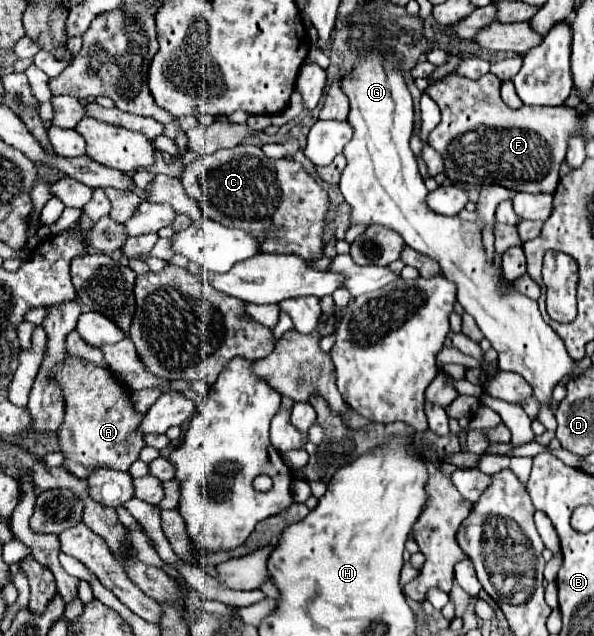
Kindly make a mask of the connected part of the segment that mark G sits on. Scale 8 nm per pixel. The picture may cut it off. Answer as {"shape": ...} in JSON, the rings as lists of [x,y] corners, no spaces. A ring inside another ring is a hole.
{"shape":[[[372,45],[370,49],[360,51],[358,63],[356,63],[354,69],[352,69],[352,79],[344,79],[344,81],[342,81],[342,87],[344,87],[344,93],[346,93],[348,99],[350,99],[348,123],[352,123],[352,127],[354,127],[354,137],[352,137],[350,143],[344,147],[344,155],[346,155],[346,161],[348,161],[348,163],[346,163],[344,175],[342,175],[342,179],[340,179],[340,193],[344,195],[346,203],[350,205],[350,221],[352,221],[352,225],[360,225],[360,223],[362,223],[362,225],[368,225],[368,227],[370,227],[370,225],[384,225],[384,227],[396,231],[396,233],[406,241],[408,247],[412,247],[412,249],[416,249],[416,251],[420,251],[420,253],[424,253],[424,255],[428,255],[428,257],[434,257],[434,259],[440,263],[442,271],[458,285],[458,303],[466,309],[466,313],[470,313],[470,315],[474,317],[474,321],[476,321],[476,325],[480,327],[482,335],[484,335],[484,337],[492,343],[492,347],[498,351],[498,357],[500,357],[498,365],[500,365],[500,369],[502,369],[502,371],[518,373],[518,375],[522,375],[522,377],[532,385],[534,397],[536,397],[536,401],[540,403],[540,409],[538,409],[538,417],[536,417],[536,419],[538,419],[548,431],[556,431],[557,422],[551,410],[552,391],[554,391],[556,385],[560,385],[566,377],[570,377],[570,375],[574,373],[574,369],[578,367],[578,361],[574,361],[574,359],[568,355],[564,341],[562,341],[562,339],[556,335],[556,331],[542,319],[542,315],[540,315],[540,311],[538,311],[538,303],[532,301],[532,299],[528,299],[528,297],[524,297],[524,295],[520,295],[520,293],[516,293],[516,291],[512,289],[510,283],[506,283],[502,277],[496,277],[496,267],[494,267],[494,265],[486,265],[486,255],[484,255],[484,247],[482,247],[482,237],[480,237],[480,229],[476,227],[476,223],[462,221],[462,219],[458,219],[458,217],[436,215],[436,213],[428,211],[428,207],[424,207],[424,195],[428,193],[428,189],[426,189],[426,185],[424,185],[424,181],[422,181],[422,177],[420,177],[420,173],[418,173],[418,163],[416,163],[416,157],[414,157],[414,153],[412,153],[412,149],[410,149],[410,137],[412,137],[412,125],[414,125],[414,107],[412,107],[412,97],[410,97],[410,93],[408,93],[408,87],[406,87],[406,83],[404,83],[404,75],[398,71],[398,57],[396,57],[396,53],[392,53],[392,51],[388,51],[388,49],[380,49],[380,47],[376,47],[376,45]],[[500,283],[506,283],[506,285],[508,285],[508,293],[506,293],[506,295],[498,295],[498,285],[500,285]]]}

